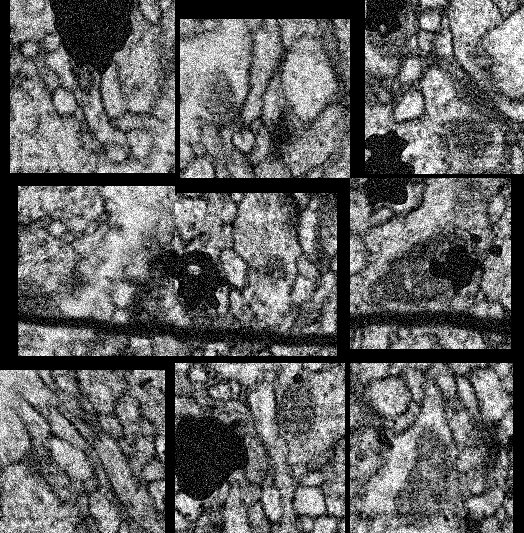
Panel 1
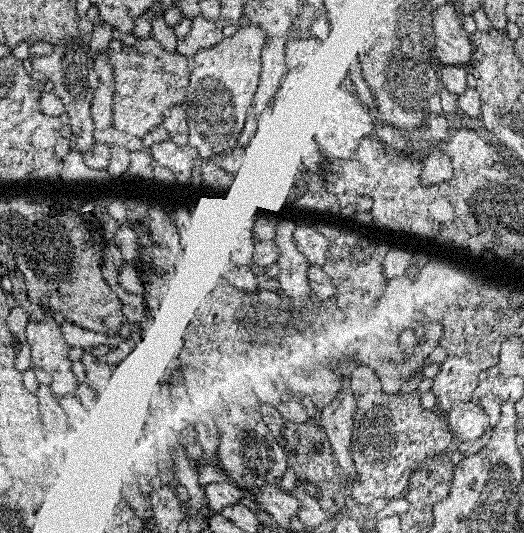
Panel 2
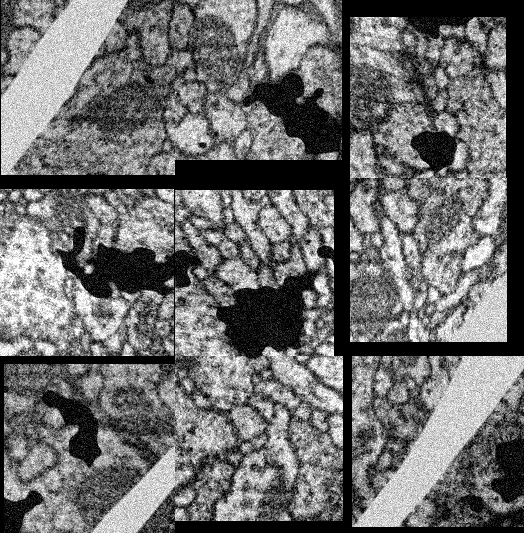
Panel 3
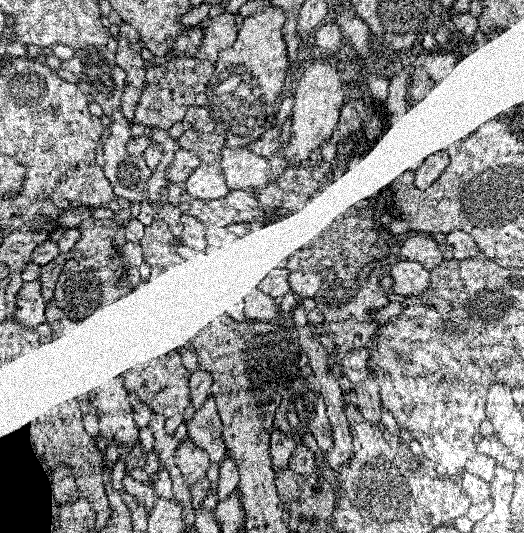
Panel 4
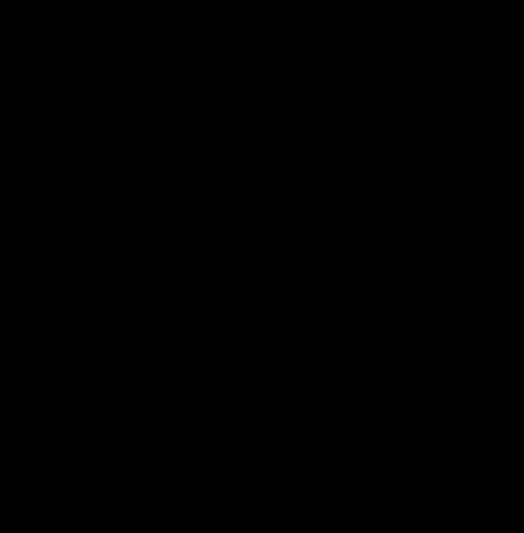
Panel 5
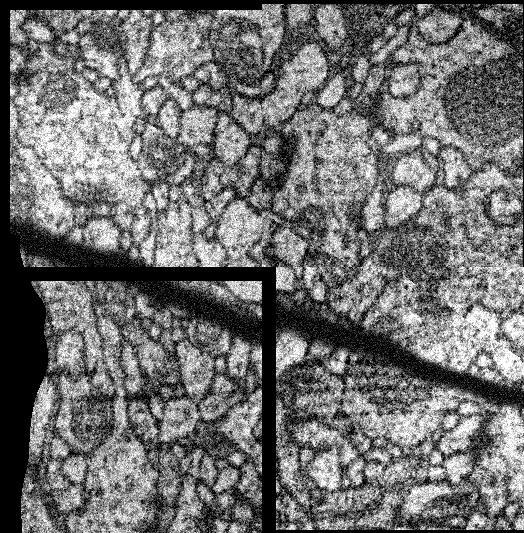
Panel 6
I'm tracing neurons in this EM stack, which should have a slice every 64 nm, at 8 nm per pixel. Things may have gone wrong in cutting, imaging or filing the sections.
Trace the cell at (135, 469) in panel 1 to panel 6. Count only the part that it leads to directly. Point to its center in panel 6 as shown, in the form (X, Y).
(239, 358)

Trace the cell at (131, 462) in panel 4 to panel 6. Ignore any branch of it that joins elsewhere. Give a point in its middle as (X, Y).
(154, 362)

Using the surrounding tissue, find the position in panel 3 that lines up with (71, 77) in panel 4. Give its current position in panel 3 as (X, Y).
(40, 219)

